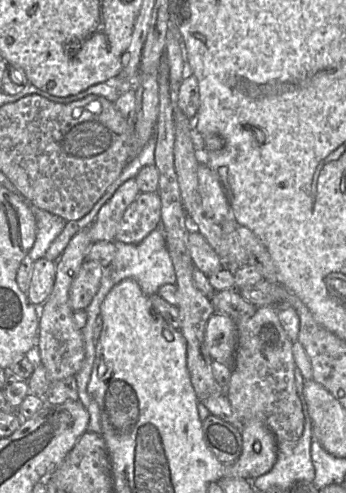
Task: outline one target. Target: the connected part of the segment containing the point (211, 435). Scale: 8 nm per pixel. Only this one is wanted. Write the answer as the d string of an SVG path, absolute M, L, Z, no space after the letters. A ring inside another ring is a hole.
M210 414L202 421L205 443L214 456L224 464L232 464L242 453L242 433L232 424Z

